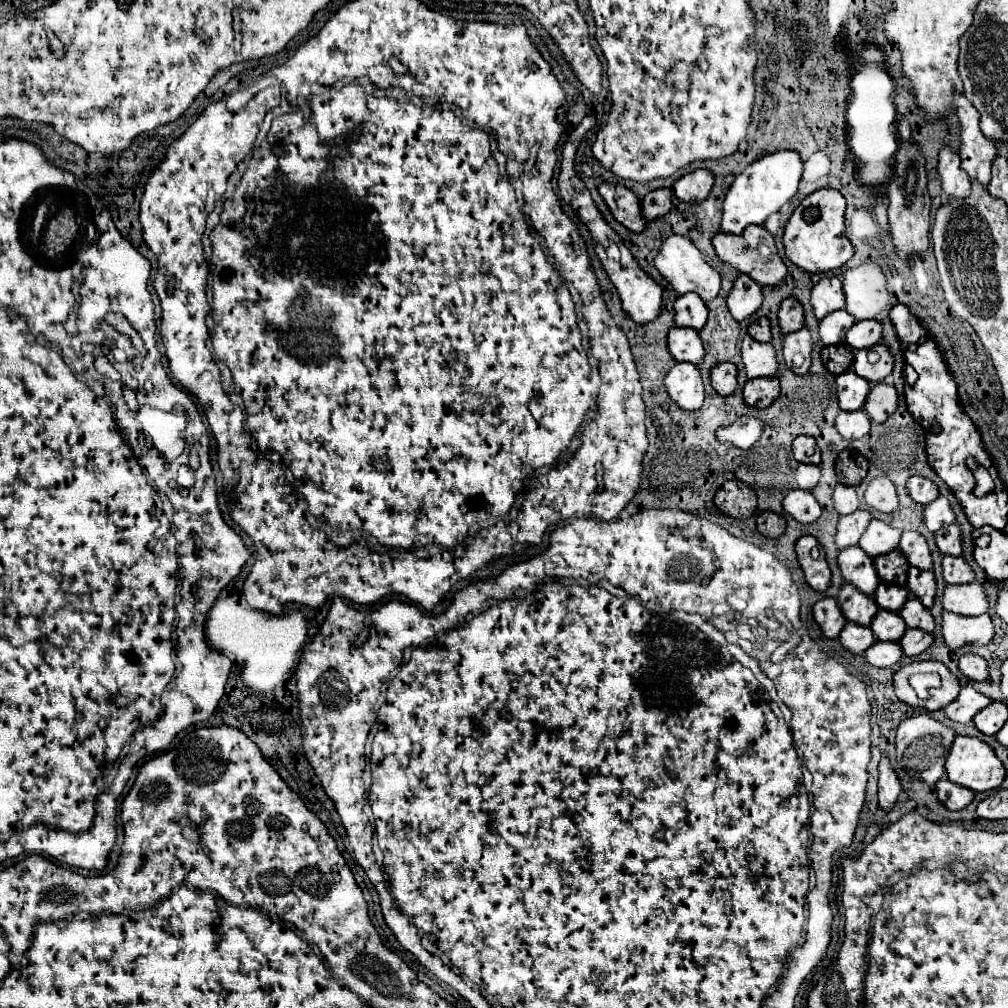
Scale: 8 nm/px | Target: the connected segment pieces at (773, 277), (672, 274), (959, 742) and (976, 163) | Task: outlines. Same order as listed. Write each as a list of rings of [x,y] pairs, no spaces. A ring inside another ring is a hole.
[[[749,225],[749,229],[745,229],[745,233],[741,233],[741,235],[717,233],[717,235],[713,235],[713,247],[721,261],[725,261],[725,263],[733,265],[737,271],[753,277],[753,281],[757,281],[759,285],[777,285],[787,275],[787,267],[777,253],[773,235],[761,225]]]
[[[671,235],[669,239],[665,239],[665,243],[661,245],[661,249],[659,249],[657,257],[655,257],[655,267],[665,277],[665,281],[673,287],[673,291],[677,295],[695,291],[705,303],[709,303],[711,299],[717,297],[717,293],[721,289],[721,277],[719,277],[719,273],[711,265],[707,265],[703,261],[701,251],[693,245],[693,241],[689,241],[689,237]]]
[[[957,735],[945,763],[947,779],[975,793],[991,791],[1005,779],[1005,769],[993,749],[975,737]]]
[[[955,95],[953,105],[957,107],[961,121],[961,169],[969,175],[971,181],[979,181],[987,189],[991,161],[997,155],[995,143],[981,133],[979,113],[963,95]]]

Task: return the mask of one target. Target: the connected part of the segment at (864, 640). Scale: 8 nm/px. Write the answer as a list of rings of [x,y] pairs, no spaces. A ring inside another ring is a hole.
[[[847,623],[843,627],[843,631],[839,633],[839,641],[841,645],[853,653],[853,655],[859,655],[863,651],[867,651],[873,643],[875,643],[875,637],[871,633],[869,627],[861,627],[861,625],[853,625],[853,623]]]

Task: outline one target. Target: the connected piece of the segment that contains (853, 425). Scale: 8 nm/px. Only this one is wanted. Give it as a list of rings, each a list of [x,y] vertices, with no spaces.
[[[863,409],[851,411],[851,413],[843,411],[835,419],[835,427],[841,433],[841,437],[845,437],[845,439],[859,439],[869,433],[871,421],[869,421],[869,415],[863,413]]]

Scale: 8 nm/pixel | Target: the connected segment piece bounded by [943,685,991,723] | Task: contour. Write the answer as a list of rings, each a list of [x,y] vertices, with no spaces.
[[[967,685],[967,687],[963,687],[963,689],[959,691],[959,697],[957,697],[953,703],[949,703],[943,711],[945,711],[945,715],[947,715],[951,721],[969,723],[969,721],[973,721],[973,717],[975,717],[983,707],[987,707],[989,703],[991,703],[989,697],[977,693],[971,685]]]

